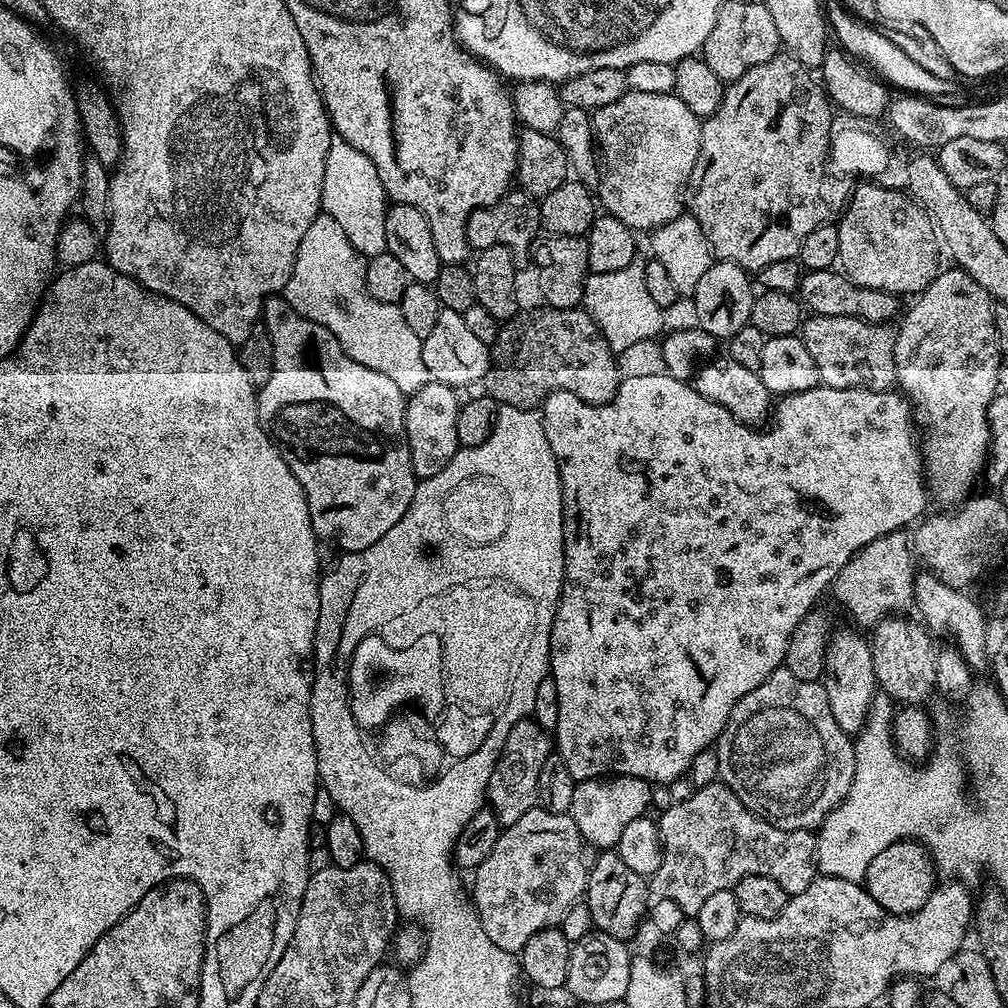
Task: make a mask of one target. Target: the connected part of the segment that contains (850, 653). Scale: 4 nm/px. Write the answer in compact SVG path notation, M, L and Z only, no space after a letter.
M847 627L840 628L837 632L835 629L828 637L828 645L824 651L822 683L830 702L830 714L834 714L834 722L838 722L844 732L858 734L864 729L872 700L878 695L878 685L871 643L865 637L863 640L855 627Z

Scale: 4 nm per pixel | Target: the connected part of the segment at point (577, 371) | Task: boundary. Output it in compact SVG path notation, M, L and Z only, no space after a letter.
M539 306L533 312L521 311L501 327L496 343L490 348L488 372L482 388L497 405L539 409L551 392L569 392L582 398L587 404L608 404L616 396L622 379L622 371L616 365L617 353L600 333L592 317L580 308L550 308Z

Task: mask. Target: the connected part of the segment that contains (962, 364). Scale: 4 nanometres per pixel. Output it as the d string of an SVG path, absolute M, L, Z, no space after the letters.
M957 266L937 271L930 286L915 297L916 305L903 313L896 328L894 362L899 391L914 405L914 420L922 429L924 478L940 506L956 506L969 499L976 479L988 463L991 436L988 407L1000 387L1002 353L996 335L994 300L963 269Z

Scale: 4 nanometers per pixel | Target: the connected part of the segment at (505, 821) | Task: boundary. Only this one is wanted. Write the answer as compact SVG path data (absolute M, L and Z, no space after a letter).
M519 720L514 730L510 730L510 738L506 738L506 746L502 746L502 754L498 758L494 774L490 774L486 797L500 825L507 826L518 822L522 814L537 807L538 774L546 758L553 755L553 752L554 740L549 729L538 726L535 720Z

